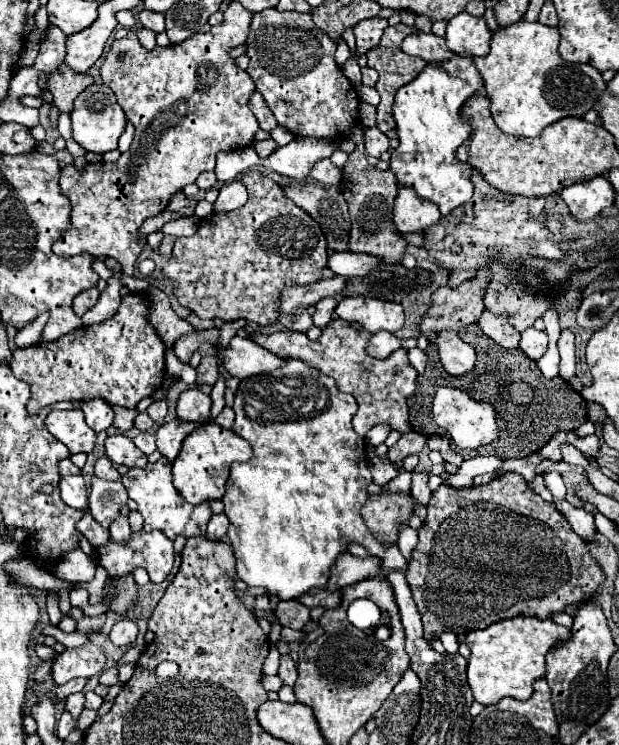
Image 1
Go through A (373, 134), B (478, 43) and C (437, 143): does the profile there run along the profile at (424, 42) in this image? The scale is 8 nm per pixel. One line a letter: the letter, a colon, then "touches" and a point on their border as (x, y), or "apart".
A: apart
B: touches (447, 47)
C: touches (442, 62)

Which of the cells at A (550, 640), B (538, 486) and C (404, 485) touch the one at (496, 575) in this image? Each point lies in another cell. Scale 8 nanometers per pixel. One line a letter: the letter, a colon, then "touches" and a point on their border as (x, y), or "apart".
A: touches (510, 618)
B: touches (538, 493)
C: apart

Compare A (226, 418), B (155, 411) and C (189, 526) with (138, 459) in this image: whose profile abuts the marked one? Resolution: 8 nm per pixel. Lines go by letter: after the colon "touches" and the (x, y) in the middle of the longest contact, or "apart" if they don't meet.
A: apart
B: apart
C: touches (139, 467)

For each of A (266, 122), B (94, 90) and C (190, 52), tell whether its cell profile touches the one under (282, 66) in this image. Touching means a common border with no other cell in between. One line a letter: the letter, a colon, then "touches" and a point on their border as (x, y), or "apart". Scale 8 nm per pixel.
A: touches (268, 106)
B: apart
C: touches (251, 79)

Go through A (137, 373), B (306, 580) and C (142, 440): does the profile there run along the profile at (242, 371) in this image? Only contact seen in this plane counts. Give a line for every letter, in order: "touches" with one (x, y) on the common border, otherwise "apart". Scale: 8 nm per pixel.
A: apart
B: touches (265, 373)
C: apart

